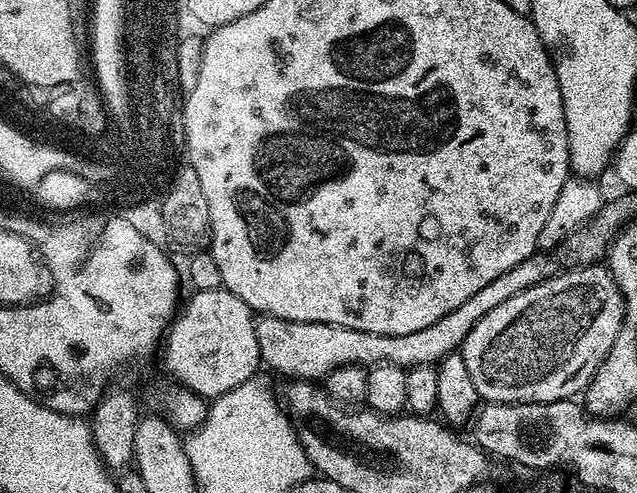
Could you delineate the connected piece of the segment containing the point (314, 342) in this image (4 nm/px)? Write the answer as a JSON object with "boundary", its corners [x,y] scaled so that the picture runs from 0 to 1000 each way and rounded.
{"boundary":[[[851,515],[832,517],[818,529],[818,538],[805,538],[799,554],[786,554],[786,562],[780,562],[780,570],[768,570],[761,586],[749,586],[736,611],[724,611],[711,635],[699,635],[692,651],[680,651],[680,659],[655,667],[655,675],[567,675],[567,667],[542,667],[535,659],[447,651],[441,643],[407,639],[400,651],[407,726],[418,742],[421,736],[435,759],[452,761],[449,767],[457,773],[507,773],[516,757],[523,757],[523,748],[535,748],[542,740],[578,748],[592,736],[615,736],[634,748],[655,740],[688,740],[702,720],[713,720],[725,706],[743,659],[749,659],[749,651],[755,651],[768,627],[780,627],[780,619],[799,611],[799,602],[812,602],[812,594],[856,572],[879,548],[881,535],[874,527],[857,525]]]}

